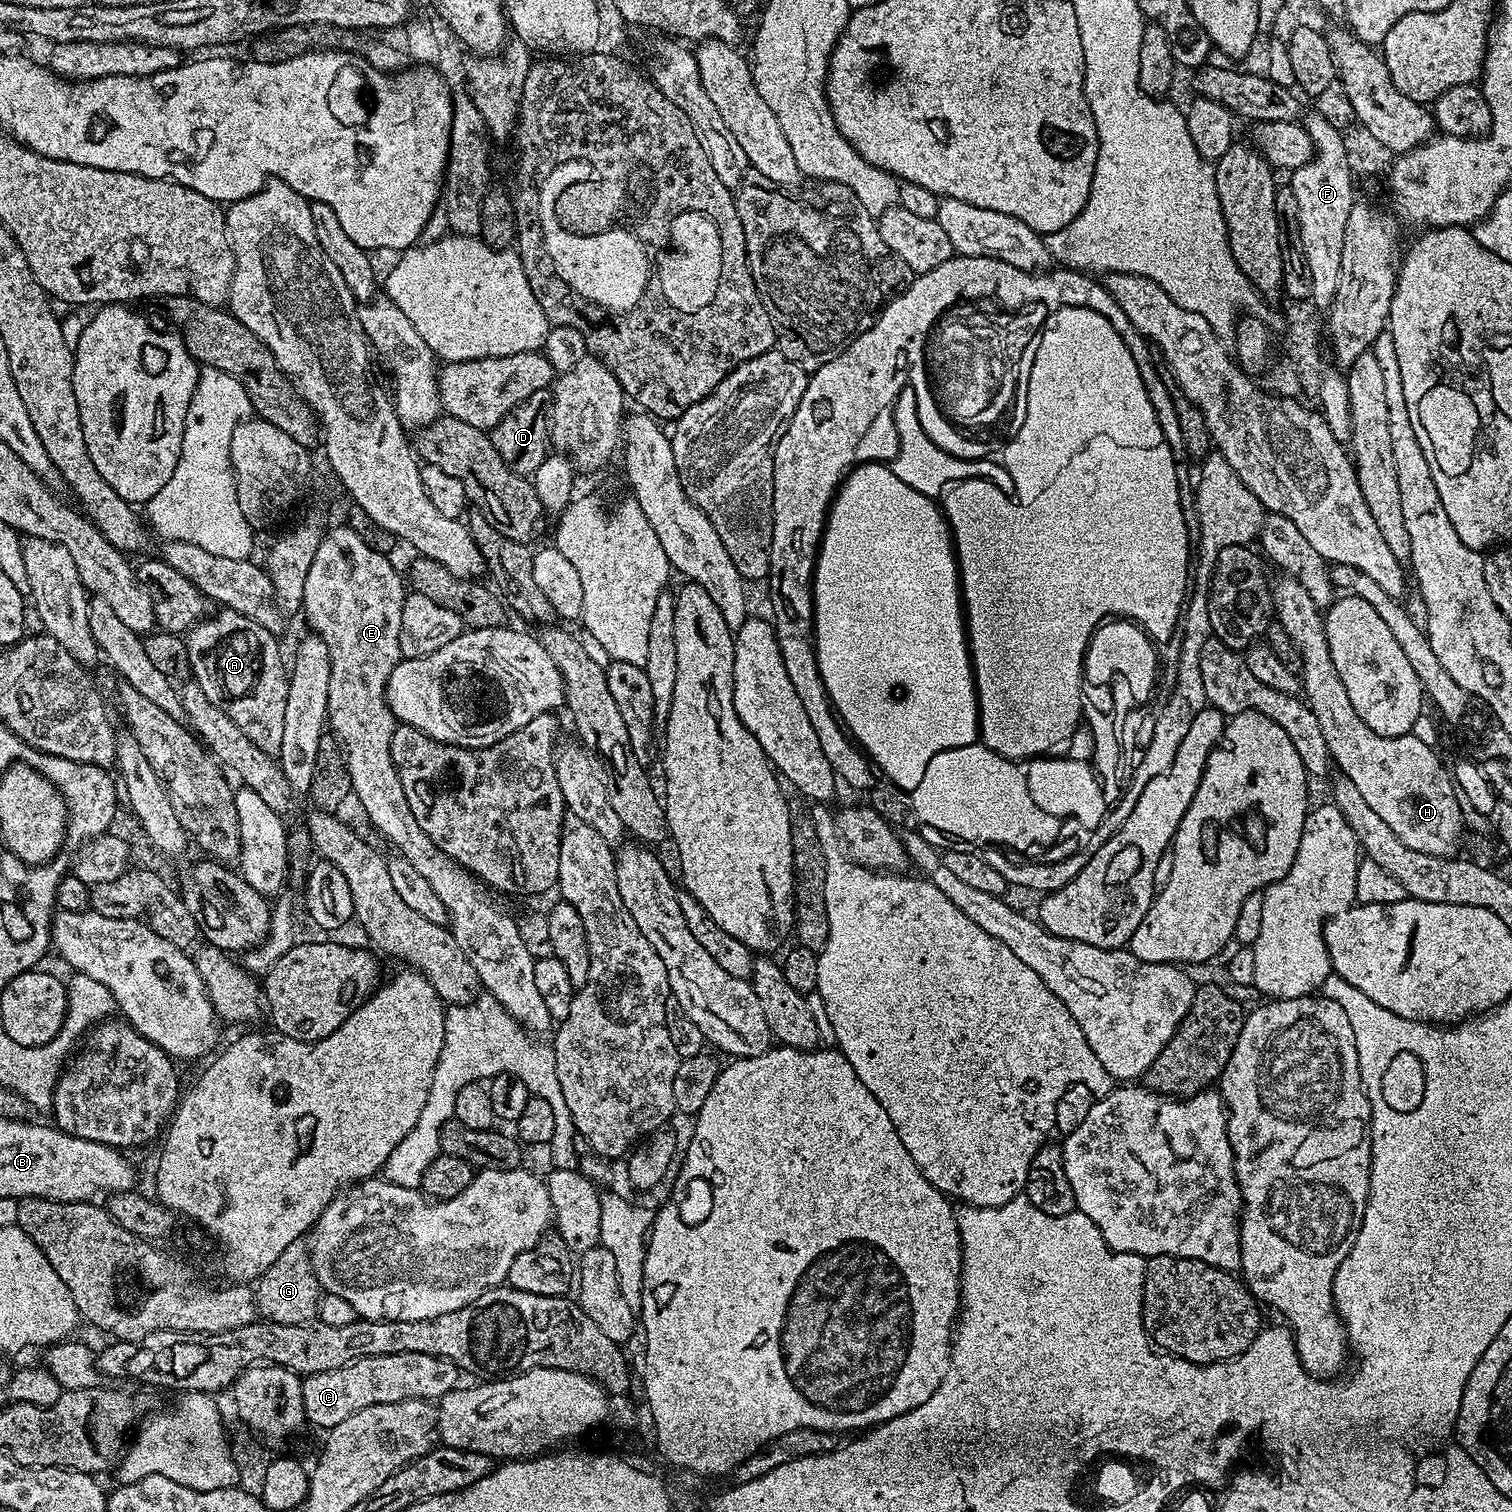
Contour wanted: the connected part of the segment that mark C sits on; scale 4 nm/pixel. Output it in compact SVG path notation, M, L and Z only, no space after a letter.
M378 1354L351 1360L338 1370L319 1372L302 1380L304 1418L309 1425L317 1424L321 1430L338 1426L342 1418L363 1410L366 1406L378 1406L382 1402L403 1400L439 1401L461 1383L462 1373L454 1362L434 1354Z

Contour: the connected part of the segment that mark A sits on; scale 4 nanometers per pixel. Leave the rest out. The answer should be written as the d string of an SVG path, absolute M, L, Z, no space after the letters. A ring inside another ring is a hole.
M224 608L216 617L205 618L187 633L191 679L202 686L202 694L234 720L234 726L264 752L279 753L282 725L286 718L288 672L280 657L277 637L233 608Z

